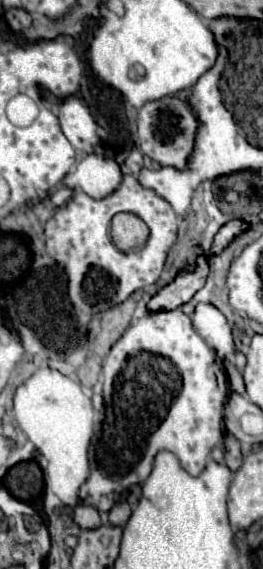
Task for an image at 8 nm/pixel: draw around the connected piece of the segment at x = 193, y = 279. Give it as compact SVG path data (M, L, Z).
M201 256L197 260L197 270L195 272L181 272L181 274L177 274L177 278L171 284L167 284L163 290L159 290L149 300L147 310L149 312L161 312L161 310L175 310L175 308L183 306L203 286L207 270L209 270L207 258Z

